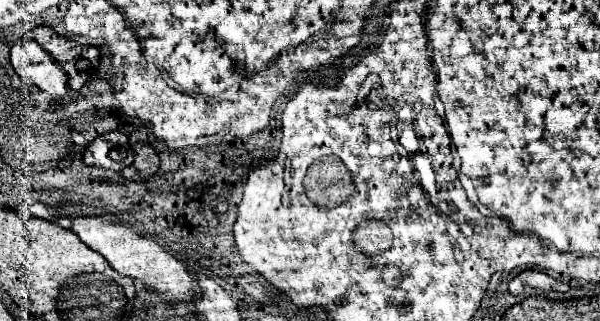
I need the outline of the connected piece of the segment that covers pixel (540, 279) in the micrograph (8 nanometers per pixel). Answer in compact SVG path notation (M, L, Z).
M524 270L522 274L518 274L518 278L514 278L510 282L510 292L518 296L518 294L524 294L526 290L532 290L532 292L566 292L568 284L554 280L542 272Z

